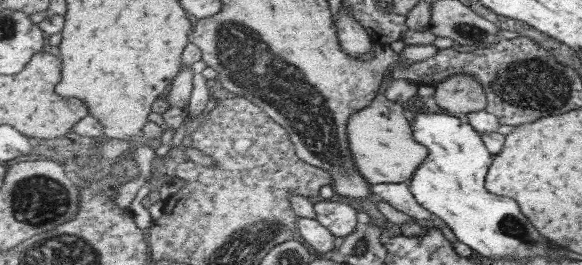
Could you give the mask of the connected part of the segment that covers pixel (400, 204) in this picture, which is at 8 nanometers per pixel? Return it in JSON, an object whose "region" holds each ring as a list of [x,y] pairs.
{"region":[[[380,183],[372,187],[372,191],[382,201],[395,209],[409,215],[414,220],[432,220],[433,214],[425,209],[412,194],[407,183]]]}

